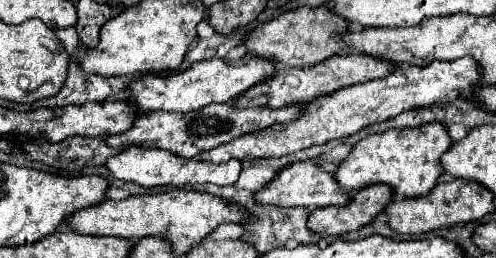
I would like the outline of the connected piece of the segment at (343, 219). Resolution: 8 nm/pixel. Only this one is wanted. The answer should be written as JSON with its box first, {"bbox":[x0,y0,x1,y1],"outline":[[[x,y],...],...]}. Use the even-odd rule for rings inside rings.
{"bbox":[308,185,392,237],"outline":[[[370,185],[360,189],[352,201],[342,207],[314,209],[308,215],[308,229],[326,237],[356,231],[374,221],[374,217],[384,211],[392,199],[392,189],[388,185]]]}

